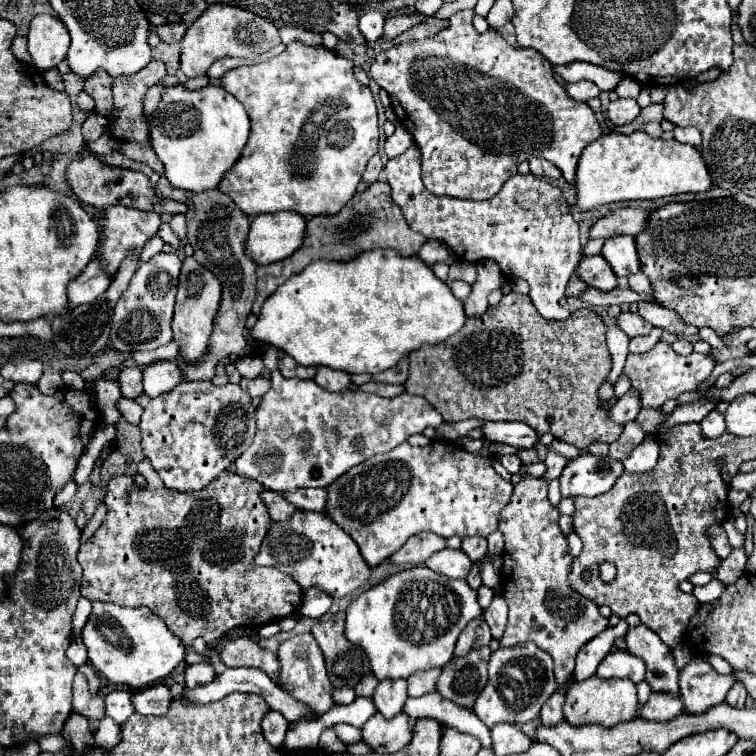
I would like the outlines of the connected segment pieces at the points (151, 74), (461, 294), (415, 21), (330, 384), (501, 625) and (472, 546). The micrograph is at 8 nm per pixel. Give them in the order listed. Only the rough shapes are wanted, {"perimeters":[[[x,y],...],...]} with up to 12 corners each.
{"perimeters":[[[149,61],[133,77],[113,79],[111,133],[147,143],[141,101],[163,81],[165,65]],[[455,279],[449,287],[459,301],[471,293],[471,285]],[[399,13],[387,17],[385,37],[395,39],[419,25],[421,13]],[[317,367],[315,383],[327,391],[349,387],[345,371]],[[495,595],[483,611],[493,639],[501,639],[507,625],[507,603]],[[465,537],[461,551],[471,561],[487,553],[485,537]]]}

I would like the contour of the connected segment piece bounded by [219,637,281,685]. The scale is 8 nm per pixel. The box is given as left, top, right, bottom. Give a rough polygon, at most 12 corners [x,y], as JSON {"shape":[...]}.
{"shape":[[249,637],[223,643],[225,667],[255,667],[279,683],[279,659]]}

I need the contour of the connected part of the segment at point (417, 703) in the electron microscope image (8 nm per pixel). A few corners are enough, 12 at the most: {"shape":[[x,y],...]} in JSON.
{"shape":[[437,691],[409,697],[405,715],[433,717],[487,743],[487,727]]}

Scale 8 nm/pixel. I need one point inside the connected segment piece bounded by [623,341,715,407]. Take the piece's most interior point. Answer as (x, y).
(659, 374)

